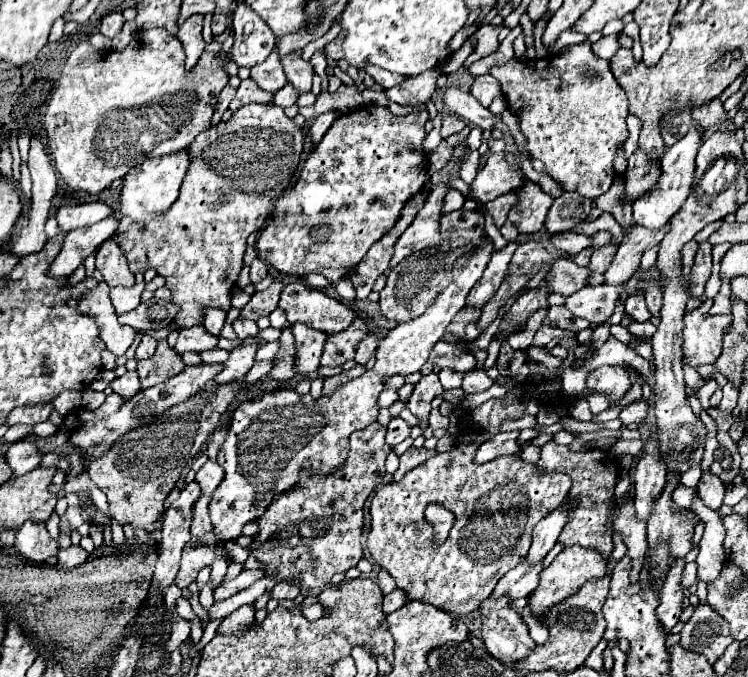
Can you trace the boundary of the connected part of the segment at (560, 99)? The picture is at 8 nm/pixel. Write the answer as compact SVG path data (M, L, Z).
M582 42L570 46L562 56L542 60L512 58L490 72L500 82L508 108L520 120L530 154L546 164L546 172L564 190L578 192L590 200L610 188L614 158L628 140L628 100L608 64L608 60L592 54L590 42Z

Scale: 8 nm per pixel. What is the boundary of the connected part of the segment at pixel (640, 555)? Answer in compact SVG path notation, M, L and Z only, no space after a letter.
M626 500L620 506L620 514L614 520L614 530L620 534L622 542L626 544L626 556L630 556L632 560L630 582L636 584L648 546L646 546L646 524L634 518L634 508L630 500Z

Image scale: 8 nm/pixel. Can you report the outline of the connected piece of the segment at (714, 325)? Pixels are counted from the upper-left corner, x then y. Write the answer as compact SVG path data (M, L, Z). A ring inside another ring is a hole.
M706 300L704 304L700 304L698 308L690 310L684 316L684 344L682 344L684 356L682 356L682 364L692 366L696 370L702 364L714 364L716 362L716 358L720 356L720 350L722 350L722 336L724 336L728 324L732 322L730 316L710 316L708 314L710 306L712 306L712 300Z

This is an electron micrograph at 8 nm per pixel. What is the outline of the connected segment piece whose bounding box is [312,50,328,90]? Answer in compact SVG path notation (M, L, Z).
M322 50L314 52L312 64L314 64L314 72L322 78L322 90L326 90L328 88L328 74L326 74L326 58L324 58Z

